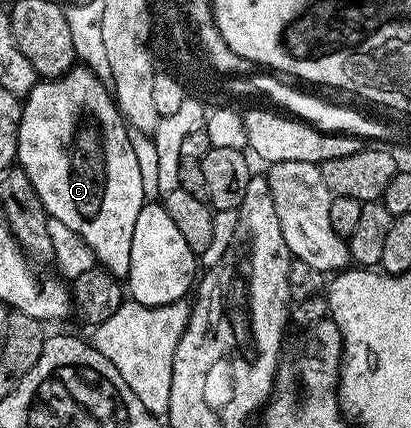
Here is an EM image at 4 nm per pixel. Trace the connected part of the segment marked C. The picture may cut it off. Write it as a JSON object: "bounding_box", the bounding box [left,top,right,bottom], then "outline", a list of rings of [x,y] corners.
{"bounding_box":[17,65,147,276],"outline":[[[74,65],[57,79],[35,84],[23,99],[17,163],[31,177],[49,217],[75,229],[105,270],[128,276],[135,221],[147,202],[146,176],[133,156],[126,117],[107,83],[86,66]]]}

